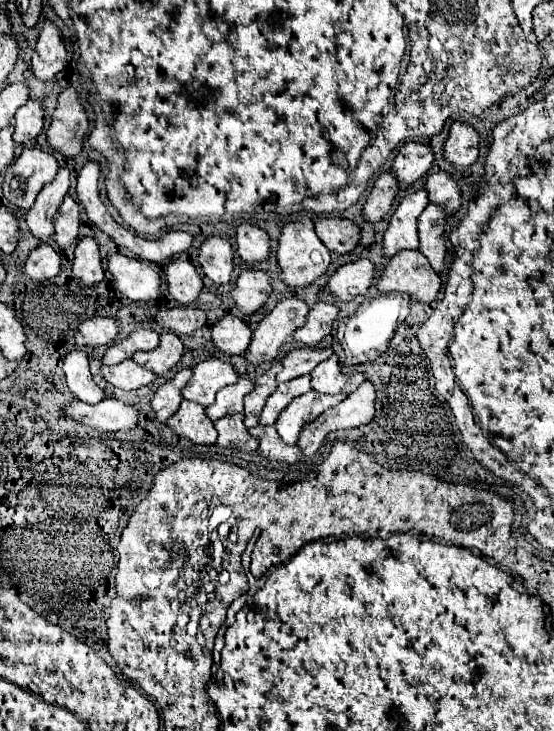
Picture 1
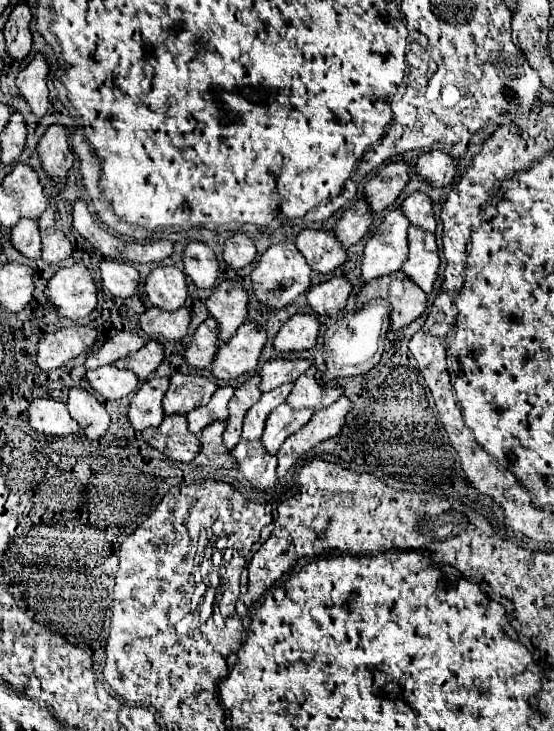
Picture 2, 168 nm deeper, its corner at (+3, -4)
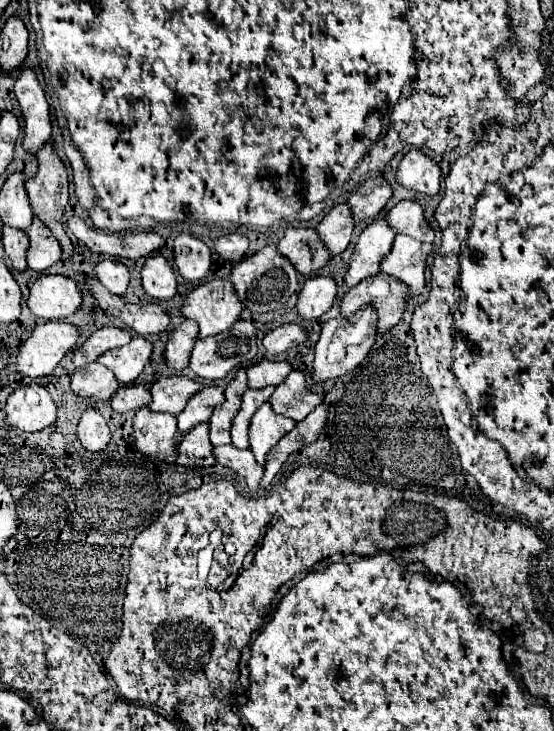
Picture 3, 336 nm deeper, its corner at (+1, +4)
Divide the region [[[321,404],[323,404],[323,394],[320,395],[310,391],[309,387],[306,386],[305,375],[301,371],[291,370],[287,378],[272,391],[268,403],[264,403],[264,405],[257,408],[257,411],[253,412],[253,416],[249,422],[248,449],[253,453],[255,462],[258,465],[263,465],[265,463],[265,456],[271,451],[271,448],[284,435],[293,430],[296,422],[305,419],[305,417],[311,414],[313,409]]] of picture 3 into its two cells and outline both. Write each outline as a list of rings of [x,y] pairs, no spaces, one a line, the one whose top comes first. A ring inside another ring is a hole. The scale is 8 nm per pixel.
[[[291,370],[287,378],[272,391],[268,402],[274,414],[298,422],[323,404],[323,394],[310,391],[305,375],[301,371]]]
[[[264,403],[249,422],[248,439],[249,448],[253,453],[255,462],[258,465],[265,463],[264,459],[267,453],[271,451],[284,435],[290,433],[295,427],[296,422],[292,419],[285,418],[283,415],[274,414],[270,403]]]

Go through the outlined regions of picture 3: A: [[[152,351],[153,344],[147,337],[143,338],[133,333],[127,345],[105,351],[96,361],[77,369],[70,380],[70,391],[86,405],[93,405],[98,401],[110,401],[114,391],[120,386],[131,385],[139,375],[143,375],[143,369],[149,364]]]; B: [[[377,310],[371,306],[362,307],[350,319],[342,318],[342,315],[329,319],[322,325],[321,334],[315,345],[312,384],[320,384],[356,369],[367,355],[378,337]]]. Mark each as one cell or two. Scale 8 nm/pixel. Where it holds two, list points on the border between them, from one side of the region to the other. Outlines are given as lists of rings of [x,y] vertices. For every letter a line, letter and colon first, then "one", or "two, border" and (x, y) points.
A: two, border (96, 361), (111, 372), (119, 386)
B: one

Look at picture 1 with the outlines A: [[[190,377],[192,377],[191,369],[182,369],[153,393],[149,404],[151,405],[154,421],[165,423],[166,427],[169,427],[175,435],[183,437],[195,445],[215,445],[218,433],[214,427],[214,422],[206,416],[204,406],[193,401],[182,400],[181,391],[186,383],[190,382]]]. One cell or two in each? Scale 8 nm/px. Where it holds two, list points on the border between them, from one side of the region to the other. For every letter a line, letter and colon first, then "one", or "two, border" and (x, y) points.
A: two, border (183, 400), (177, 409), (163, 422)

